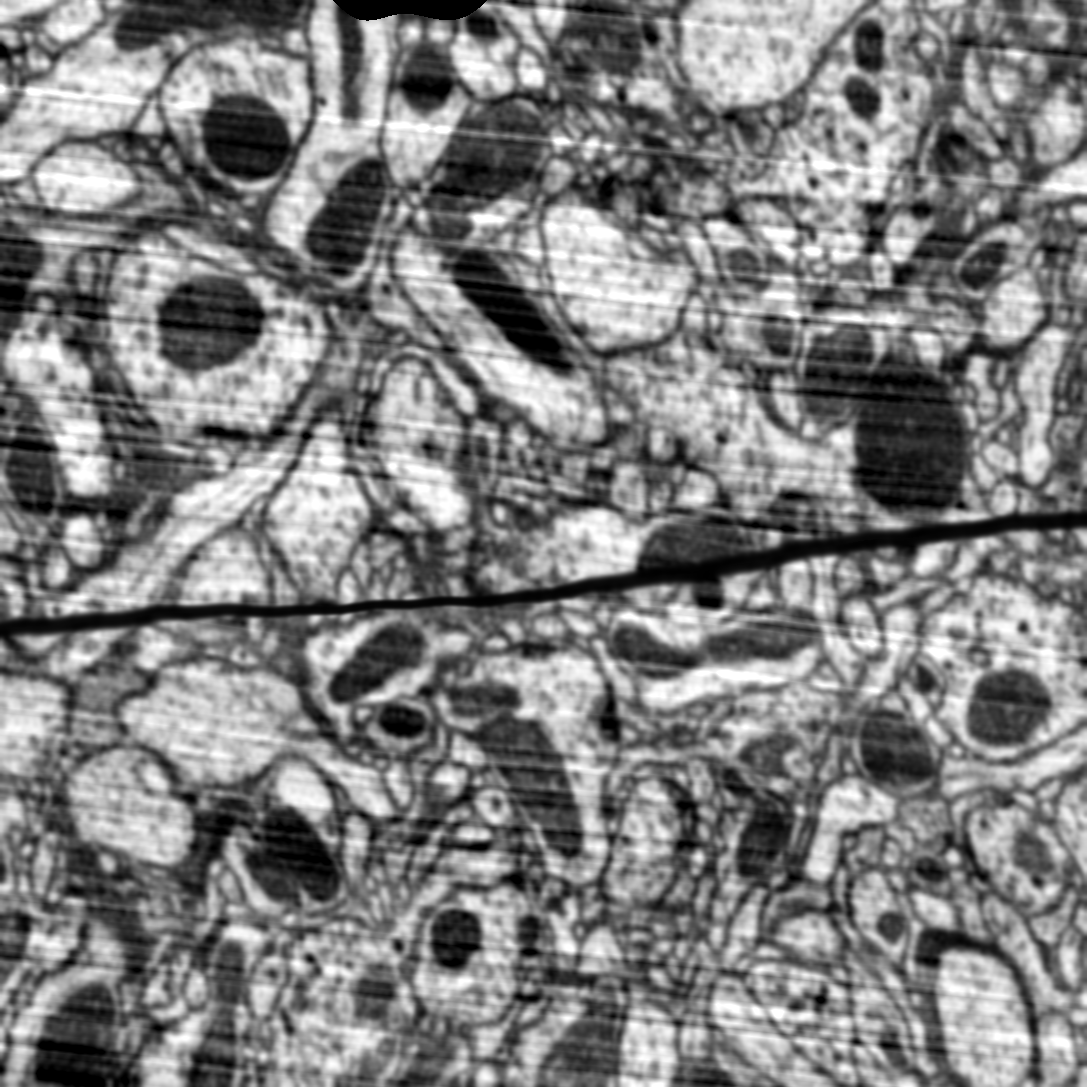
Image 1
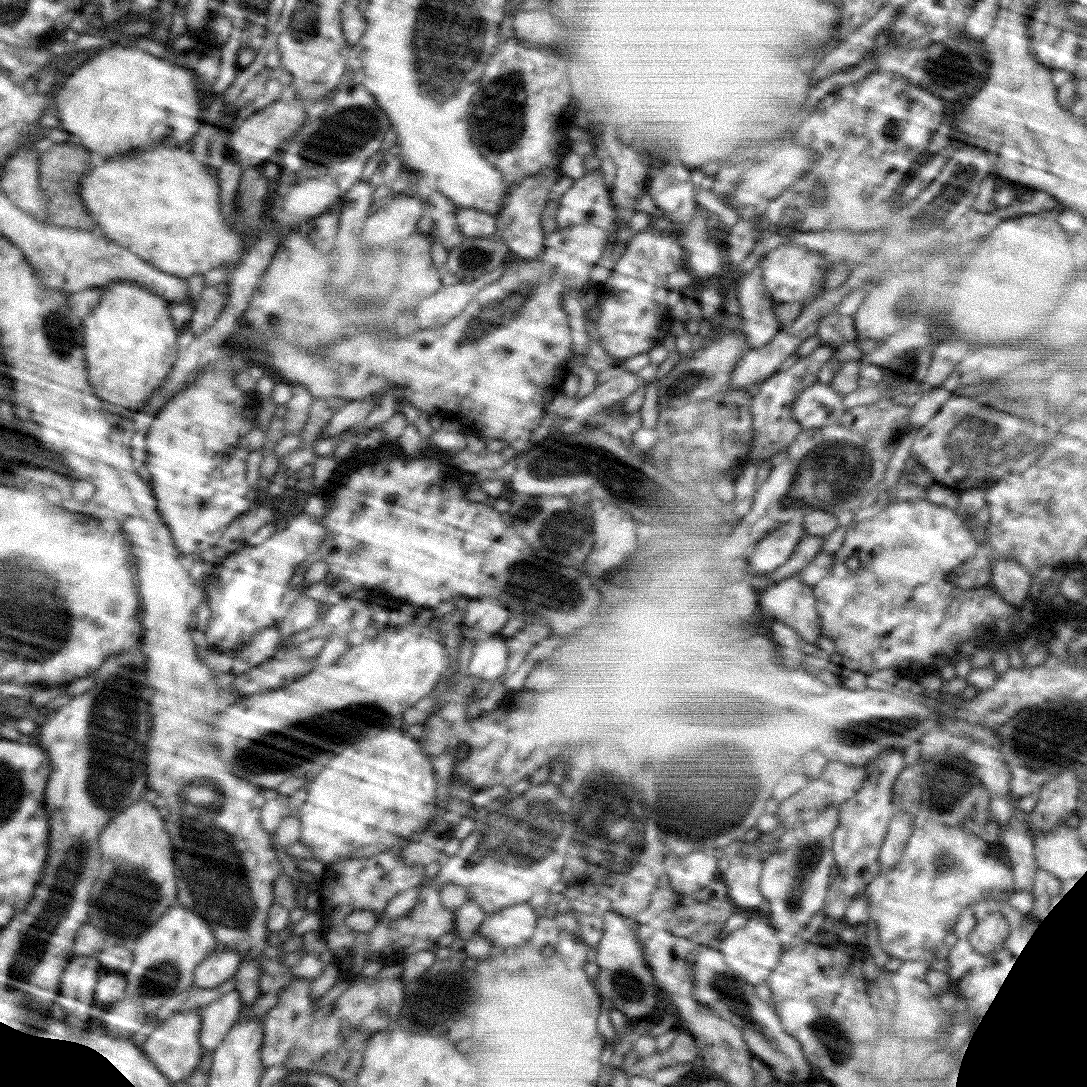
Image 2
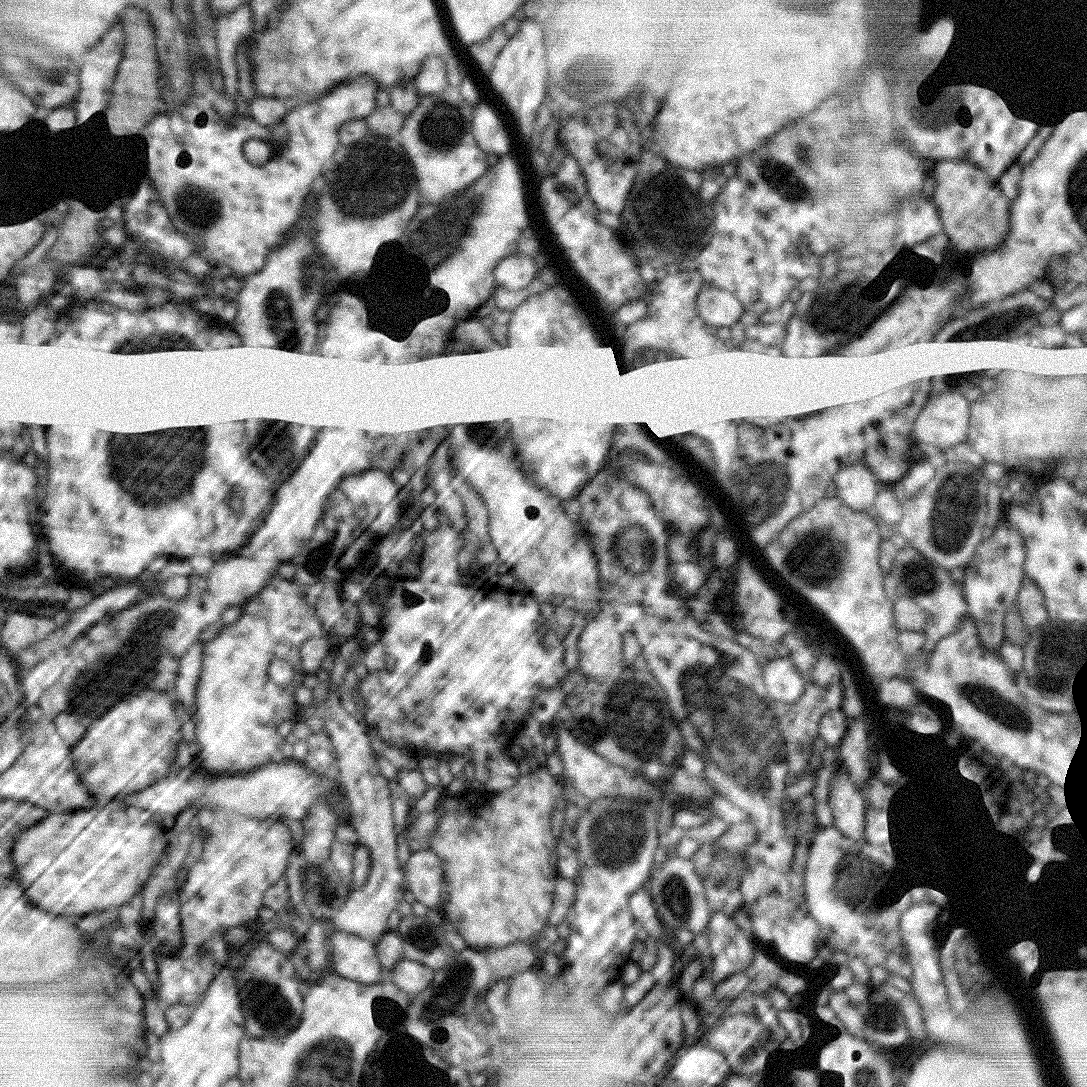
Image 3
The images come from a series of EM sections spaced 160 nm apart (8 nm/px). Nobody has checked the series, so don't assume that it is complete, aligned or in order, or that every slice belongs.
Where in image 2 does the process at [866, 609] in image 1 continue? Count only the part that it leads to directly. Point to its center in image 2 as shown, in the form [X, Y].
[766, 556]

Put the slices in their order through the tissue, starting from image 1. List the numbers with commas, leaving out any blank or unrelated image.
1, 2, 3

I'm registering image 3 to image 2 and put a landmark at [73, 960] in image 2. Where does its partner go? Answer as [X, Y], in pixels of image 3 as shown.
[355, 97]

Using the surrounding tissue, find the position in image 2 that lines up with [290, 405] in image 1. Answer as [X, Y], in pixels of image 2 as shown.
[128, 571]

